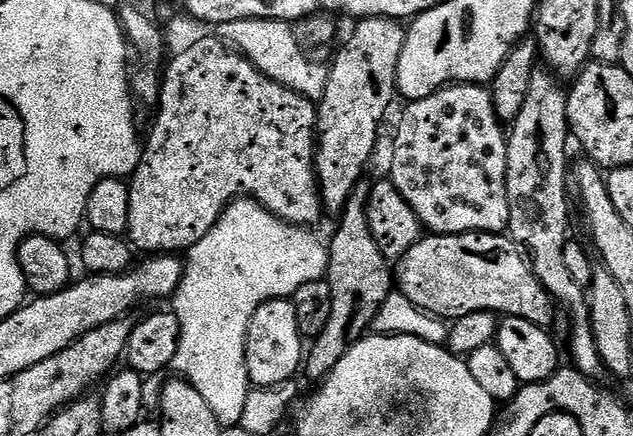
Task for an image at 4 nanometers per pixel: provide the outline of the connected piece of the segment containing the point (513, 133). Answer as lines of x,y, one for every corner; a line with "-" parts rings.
538,65
531,73
531,85
527,89
523,109
519,109
519,113
513,118
507,131
507,205
511,205
507,235
527,256
535,277
539,279
553,299
574,315
573,336
569,339
569,351
573,354
572,366
580,371
586,379
597,381
600,380
600,375
606,374
606,370
599,357
599,349
595,345
592,326
587,322
589,318
587,291
586,288
579,285
579,281
575,281
575,277
571,277
565,256
565,244
571,239
571,235
569,235
569,195
571,199
569,143
571,144
571,132
567,117
568,100
566,84
554,75
548,66

